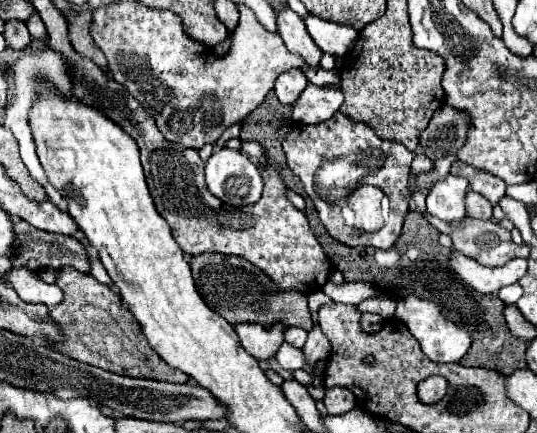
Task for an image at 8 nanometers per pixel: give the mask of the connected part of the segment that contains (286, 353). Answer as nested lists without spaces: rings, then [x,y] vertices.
[[[283,342],[279,346],[279,350],[275,352],[275,360],[279,362],[281,368],[285,370],[297,370],[297,368],[305,368],[305,357],[301,349]]]

